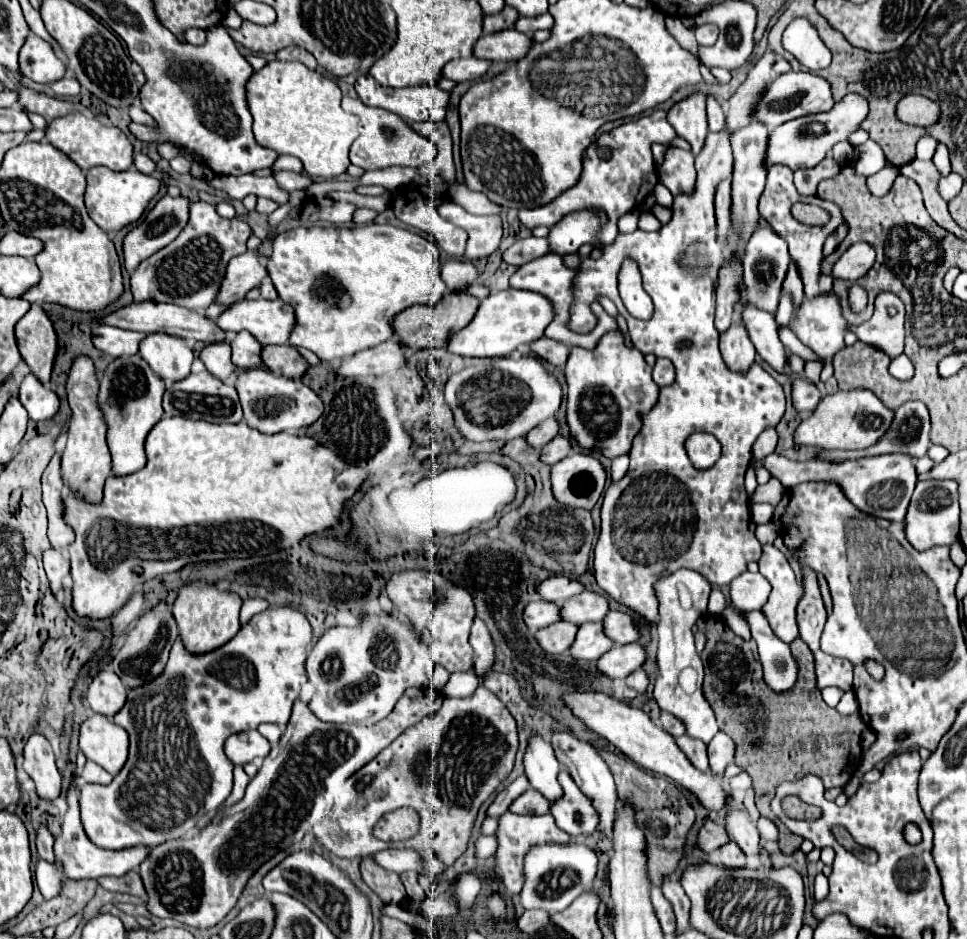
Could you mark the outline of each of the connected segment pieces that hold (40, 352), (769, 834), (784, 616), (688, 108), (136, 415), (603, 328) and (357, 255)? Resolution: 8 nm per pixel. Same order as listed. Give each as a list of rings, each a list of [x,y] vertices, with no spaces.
[[[32,305],[32,309],[16,325],[16,339],[22,359],[28,363],[32,373],[48,387],[52,365],[58,353],[58,337],[40,305]]]
[[[760,817],[758,823],[756,823],[756,827],[758,827],[762,839],[766,839],[766,841],[774,841],[774,839],[778,839],[778,829],[776,829],[776,825],[774,825],[772,819],[768,819],[768,817]]]
[[[770,543],[764,545],[762,557],[760,557],[758,565],[760,565],[760,573],[762,573],[762,575],[770,581],[770,585],[772,585],[770,599],[768,599],[768,603],[764,605],[762,613],[766,615],[766,619],[768,619],[770,627],[772,627],[772,631],[789,645],[799,636],[798,625],[796,625],[796,605],[798,605],[800,597],[804,595],[804,587],[802,587],[802,583],[796,579],[796,575],[794,575],[794,571],[792,571],[788,559],[784,557],[784,553],[778,551],[778,549],[776,549],[774,545],[770,545]]]
[[[694,93],[692,97],[676,103],[668,111],[668,123],[674,127],[678,137],[686,139],[692,145],[692,153],[698,155],[708,133],[706,97],[702,93]]]
[[[140,355],[114,359],[100,381],[98,403],[108,425],[106,441],[112,453],[112,473],[118,477],[140,471],[146,465],[144,439],[148,431],[162,419],[162,395],[164,381],[152,373],[148,363]]]
[[[548,253],[548,255],[544,255],[544,257],[538,257],[538,259],[534,259],[534,261],[522,265],[522,267],[514,273],[514,277],[510,279],[510,285],[516,287],[516,289],[528,289],[528,291],[542,293],[544,297],[548,297],[548,299],[554,303],[556,317],[554,317],[554,321],[548,325],[546,337],[556,339],[556,341],[562,341],[562,343],[572,343],[572,345],[578,345],[578,347],[584,347],[584,349],[592,349],[592,347],[596,347],[598,339],[600,339],[604,333],[616,329],[618,325],[616,325],[616,321],[614,321],[598,303],[592,303],[592,305],[590,305],[590,307],[592,307],[592,313],[594,313],[596,319],[598,319],[596,327],[594,327],[590,333],[586,333],[586,335],[584,335],[584,333],[574,333],[572,329],[568,329],[570,305],[572,305],[572,301],[574,301],[572,285],[574,285],[576,273],[578,273],[578,267],[576,267],[576,269],[570,269],[570,267],[564,265],[564,261],[562,261],[562,257],[560,257],[558,253]]]
[[[368,225],[368,227],[360,227],[360,229],[336,229],[336,227],[328,227],[328,229],[322,229],[322,227],[296,227],[296,229],[290,229],[290,231],[284,231],[276,237],[274,241],[274,253],[272,257],[268,259],[266,263],[268,267],[268,273],[270,273],[270,279],[280,295],[280,299],[284,303],[290,303],[296,311],[296,327],[290,335],[290,345],[292,347],[306,347],[310,349],[312,353],[316,353],[322,361],[326,363],[332,363],[332,361],[338,361],[338,359],[344,359],[348,355],[354,355],[362,349],[368,349],[372,345],[380,345],[388,339],[394,337],[394,329],[392,329],[392,321],[398,313],[402,313],[404,309],[412,307],[412,305],[436,305],[438,301],[442,301],[442,297],[446,295],[448,287],[446,283],[442,281],[440,277],[440,249],[436,243],[428,241],[426,237],[422,235],[416,235],[416,233],[410,233],[406,229],[400,229],[400,227],[394,227],[394,225]]]

